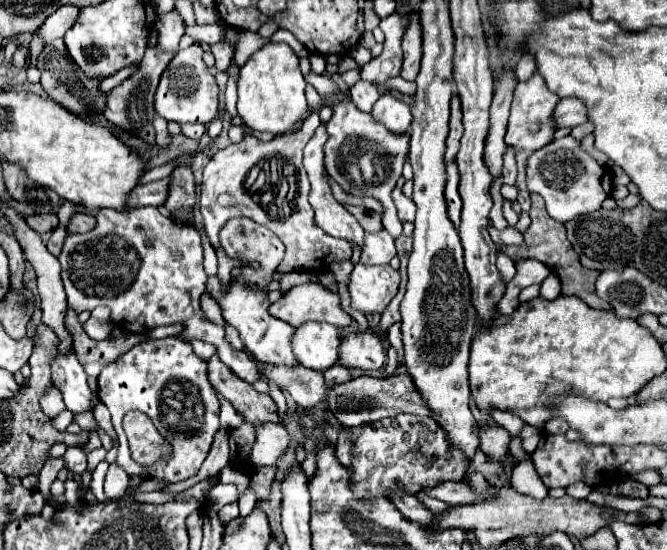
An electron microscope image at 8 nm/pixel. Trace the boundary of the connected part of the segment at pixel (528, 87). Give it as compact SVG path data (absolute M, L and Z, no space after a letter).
M537 71L529 77L529 81L517 83L505 143L509 147L527 149L527 151L537 151L537 149L549 145L553 141L555 131L557 131L557 125L553 121L553 111L555 111L557 103L559 103L559 97L547 89L545 79Z

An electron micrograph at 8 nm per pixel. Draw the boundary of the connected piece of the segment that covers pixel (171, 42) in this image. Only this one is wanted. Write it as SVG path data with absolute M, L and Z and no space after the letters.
M179 13L159 15L155 27L159 31L157 45L161 45L161 49L167 49L167 51L177 51L179 49L179 39L185 33L185 21L183 21L183 17Z

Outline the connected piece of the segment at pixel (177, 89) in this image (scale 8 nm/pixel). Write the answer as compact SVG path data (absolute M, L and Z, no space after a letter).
M191 45L189 49L177 51L173 61L161 75L161 83L155 93L155 111L165 121L183 123L211 123L217 117L217 83L211 75L209 67L201 59L203 49L199 45Z

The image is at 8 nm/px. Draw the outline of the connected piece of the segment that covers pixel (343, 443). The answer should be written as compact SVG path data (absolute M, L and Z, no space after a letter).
M345 429L339 431L339 443L337 443L337 449L335 449L335 457L343 467L347 467L351 463L351 441L347 439Z

